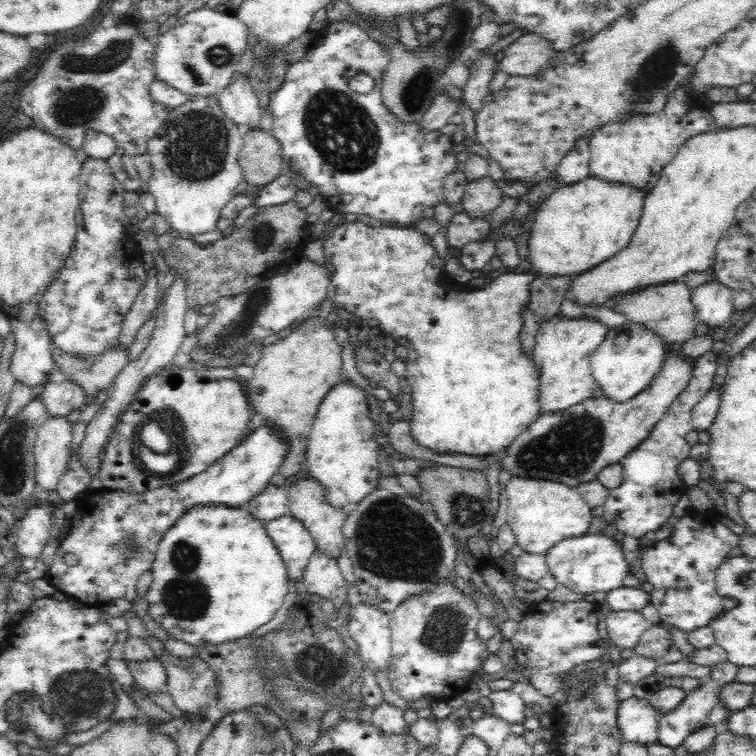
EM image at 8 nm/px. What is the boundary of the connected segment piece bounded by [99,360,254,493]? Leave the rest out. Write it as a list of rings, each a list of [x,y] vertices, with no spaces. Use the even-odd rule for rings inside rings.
[[[192,360],[180,367],[167,365],[145,381],[113,428],[114,433],[105,445],[106,452],[99,471],[103,490],[141,493],[201,474],[204,468],[209,468],[224,452],[230,452],[245,438],[250,431],[248,422],[253,414],[242,386],[232,379],[220,378],[218,370]],[[148,424],[156,424],[152,428],[158,428],[168,437],[170,453],[180,456],[178,466],[174,467],[178,472],[154,474],[148,472],[138,458],[134,458],[134,444],[136,448],[142,448],[150,438],[152,446],[156,446],[154,432],[142,434]]]

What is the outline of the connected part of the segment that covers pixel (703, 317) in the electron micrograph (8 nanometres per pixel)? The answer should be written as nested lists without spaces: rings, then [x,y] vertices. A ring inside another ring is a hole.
[[[714,277],[691,290],[691,303],[697,321],[717,327],[724,324],[733,312],[732,289]]]

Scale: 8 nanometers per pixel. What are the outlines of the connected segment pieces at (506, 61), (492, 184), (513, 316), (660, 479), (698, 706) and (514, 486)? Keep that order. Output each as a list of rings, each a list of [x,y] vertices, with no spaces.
[[[533,33],[523,35],[512,45],[504,48],[503,53],[504,57],[499,60],[499,68],[509,76],[532,76],[534,73],[539,73],[547,68],[550,59],[557,54],[548,41]]]
[[[489,175],[471,180],[466,187],[464,196],[461,198],[462,206],[470,216],[492,214],[492,211],[500,205],[504,195],[501,184]]]
[[[353,221],[350,223],[342,223],[341,225],[338,225],[333,232],[330,232],[330,237],[324,242],[323,246],[323,252],[325,260],[332,264],[333,266],[333,274],[331,276],[331,283],[328,286],[328,296],[327,298],[330,299],[336,308],[338,308],[339,311],[344,310],[344,312],[350,312],[350,314],[354,314],[354,316],[358,317],[359,319],[365,320],[367,318],[375,318],[378,320],[378,329],[385,335],[392,336],[395,340],[399,339],[405,339],[409,342],[409,348],[407,350],[407,361],[406,364],[406,370],[405,370],[405,376],[406,380],[411,386],[411,389],[413,390],[413,413],[411,417],[411,424],[410,424],[410,433],[412,433],[412,437],[416,440],[416,442],[419,442],[419,445],[427,448],[430,448],[431,450],[434,450],[435,452],[440,452],[441,454],[464,454],[468,456],[488,456],[492,455],[494,452],[498,452],[500,450],[503,450],[504,448],[509,448],[517,439],[522,432],[524,432],[530,424],[534,424],[536,422],[536,419],[541,415],[542,412],[540,412],[540,408],[542,408],[542,405],[540,405],[540,371],[536,369],[536,365],[534,364],[533,355],[528,353],[528,351],[524,351],[522,349],[522,342],[521,342],[521,310],[527,305],[528,300],[528,287],[530,286],[530,281],[534,278],[534,276],[529,275],[528,273],[522,272],[522,273],[516,273],[516,272],[507,272],[507,273],[497,273],[497,279],[486,286],[484,290],[472,290],[472,292],[450,292],[448,290],[448,286],[444,286],[444,292],[442,292],[442,283],[440,282],[441,277],[443,276],[443,268],[444,268],[444,259],[439,256],[438,252],[436,252],[434,246],[432,245],[432,238],[428,237],[428,235],[424,235],[424,233],[420,232],[420,229],[414,230],[414,228],[403,228],[398,226],[386,226],[386,227],[368,227],[368,225],[361,223],[360,221]]]
[[[713,352],[699,356],[688,388],[680,392],[642,444],[620,460],[622,485],[608,493],[602,506],[604,520],[620,534],[640,539],[646,532],[658,530],[670,518],[674,505],[682,498],[686,484],[678,477],[677,468],[682,460],[690,458],[692,447],[688,446],[686,435],[693,430],[692,410],[712,389],[717,367],[718,358]]]
[[[708,678],[698,690],[686,692],[676,708],[659,717],[657,742],[666,747],[681,748],[683,740],[696,728],[706,724],[721,727],[729,713],[716,696],[721,686]]]
[[[512,476],[505,489],[508,495],[507,523],[524,552],[544,555],[559,540],[588,533],[593,515],[577,488],[552,480]]]

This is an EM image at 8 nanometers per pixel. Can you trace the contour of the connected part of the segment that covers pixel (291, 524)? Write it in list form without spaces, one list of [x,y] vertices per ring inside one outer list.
[[[288,513],[268,521],[265,527],[286,563],[289,579],[302,578],[308,558],[317,547],[304,523]]]

